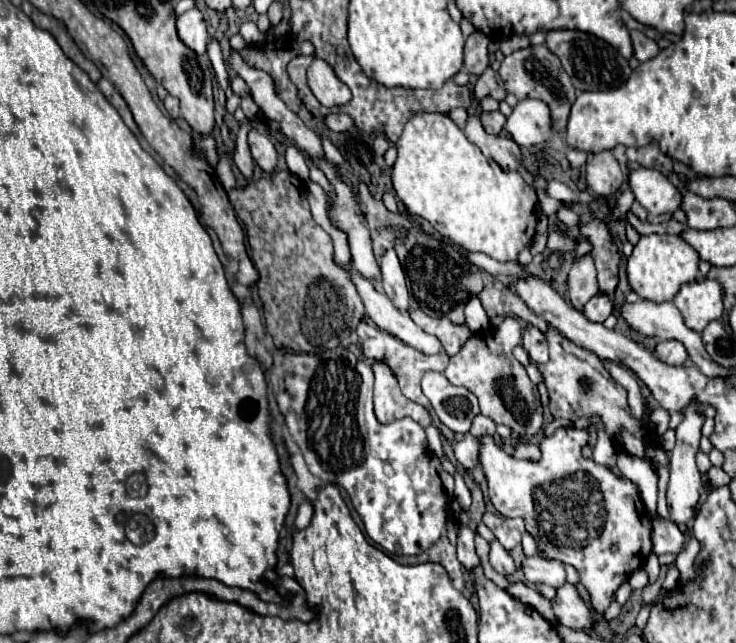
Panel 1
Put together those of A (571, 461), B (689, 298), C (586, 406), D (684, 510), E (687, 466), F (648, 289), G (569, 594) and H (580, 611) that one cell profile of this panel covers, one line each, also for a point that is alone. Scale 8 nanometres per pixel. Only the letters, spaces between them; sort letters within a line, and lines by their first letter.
A
B
C
D E
F
G H

